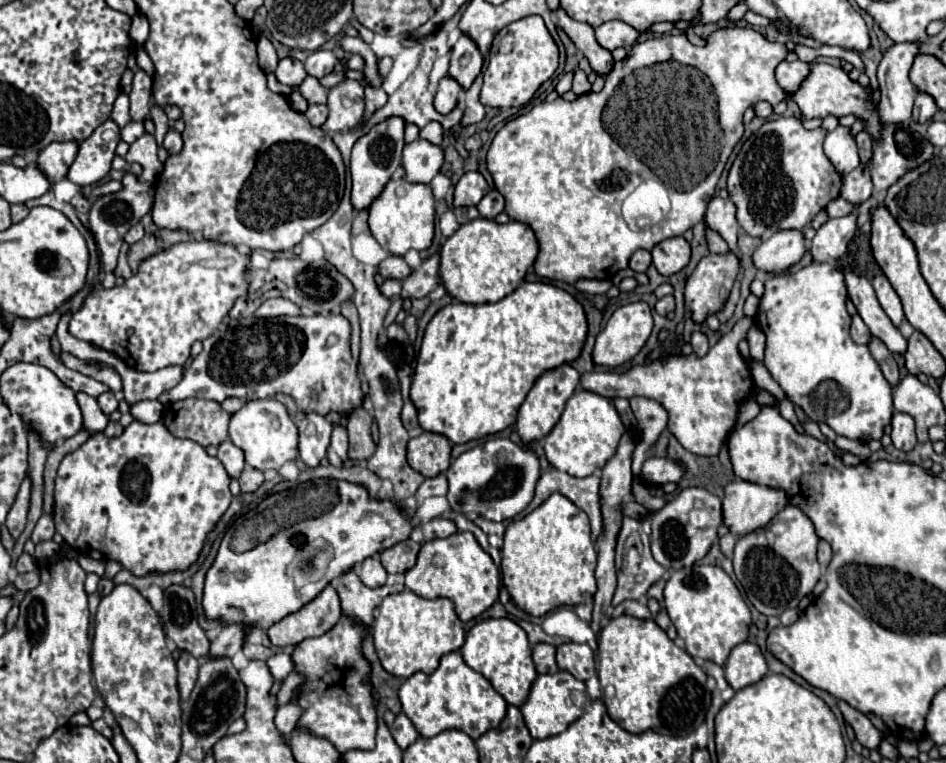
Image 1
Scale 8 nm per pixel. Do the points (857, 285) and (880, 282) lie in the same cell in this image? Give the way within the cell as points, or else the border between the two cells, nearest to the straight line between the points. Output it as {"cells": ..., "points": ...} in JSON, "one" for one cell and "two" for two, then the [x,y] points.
{"cells":"two","points":[[871,280],[882,309],[890,317],[892,323],[895,323],[895,326],[899,328]]}

